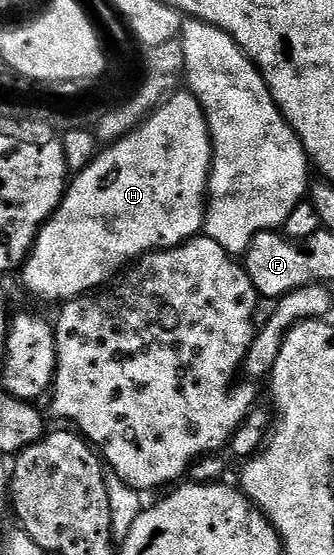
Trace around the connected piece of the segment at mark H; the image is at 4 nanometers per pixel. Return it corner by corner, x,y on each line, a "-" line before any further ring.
178,91
168,97
163,104
157,106
157,110
151,113
148,119
142,121
132,133
112,142
105,147
105,150
102,148
90,164
68,182
65,198
62,199
59,208
45,222
45,226
37,233
37,242
33,244
33,250
29,252
29,257
25,260
23,274
25,273
26,287
41,301
57,301
56,303
74,301
77,297
84,297
108,286
122,270
132,265
138,257
144,257
146,253
156,253
158,249
174,249
175,246
198,236
205,223
209,171
212,168
213,141
209,138
209,124
205,121
203,107
192,93

